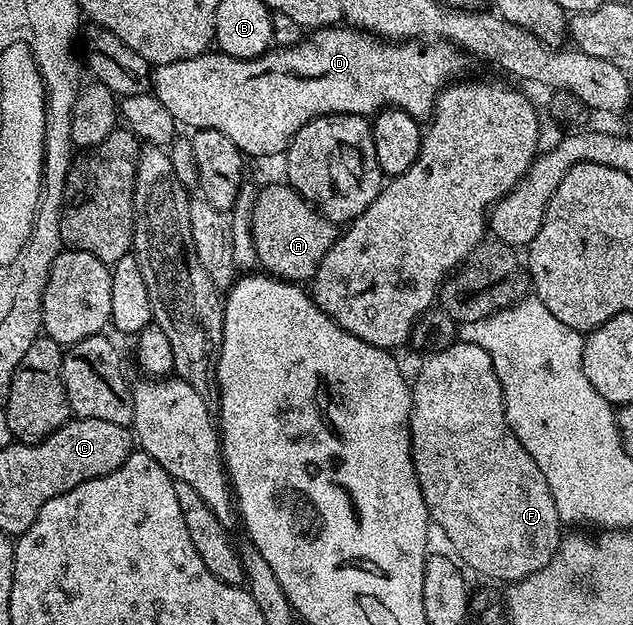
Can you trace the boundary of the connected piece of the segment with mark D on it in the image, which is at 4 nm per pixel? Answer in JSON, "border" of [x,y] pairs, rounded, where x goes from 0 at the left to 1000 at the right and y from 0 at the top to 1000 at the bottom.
{"border":[[[536,40],[532,43],[506,43],[496,48],[491,48],[488,54],[485,54],[472,69],[468,72],[461,72],[460,75],[442,75],[434,74],[431,78],[419,82],[415,88],[411,91],[404,91],[403,94],[374,94],[373,91],[367,91],[365,88],[354,88],[346,85],[343,80],[333,78],[325,83],[324,88],[311,88],[310,91],[297,91],[291,98],[272,98],[270,101],[251,101],[248,106],[242,109],[240,114],[240,150],[251,158],[253,165],[259,168],[261,174],[265,174],[265,179],[272,184],[281,200],[300,203],[299,206],[311,206],[321,210],[322,206],[341,206],[348,213],[354,213],[354,219],[360,219],[360,226],[367,226],[367,232],[373,232],[382,242],[384,250],[395,251],[395,248],[403,248],[404,253],[414,254],[419,248],[439,248],[444,250],[452,240],[458,235],[458,229],[468,219],[468,213],[474,208],[480,200],[487,200],[487,194],[493,194],[494,190],[502,190],[509,184],[569,184],[573,187],[589,186],[592,181],[599,178],[607,178],[613,171],[630,171],[633,178],[638,181],[645,181],[651,189],[659,190],[662,194],[671,192],[675,186],[684,179],[686,174],[686,160],[692,157],[692,150],[709,134],[719,131],[731,118],[730,112],[736,107],[736,94],[739,96],[738,83],[722,77],[716,69],[708,69],[703,66],[679,66],[679,67],[667,67],[667,66],[611,66],[608,62],[600,62],[594,56],[585,54],[583,50],[569,50],[564,43],[550,43],[545,40]]]}

